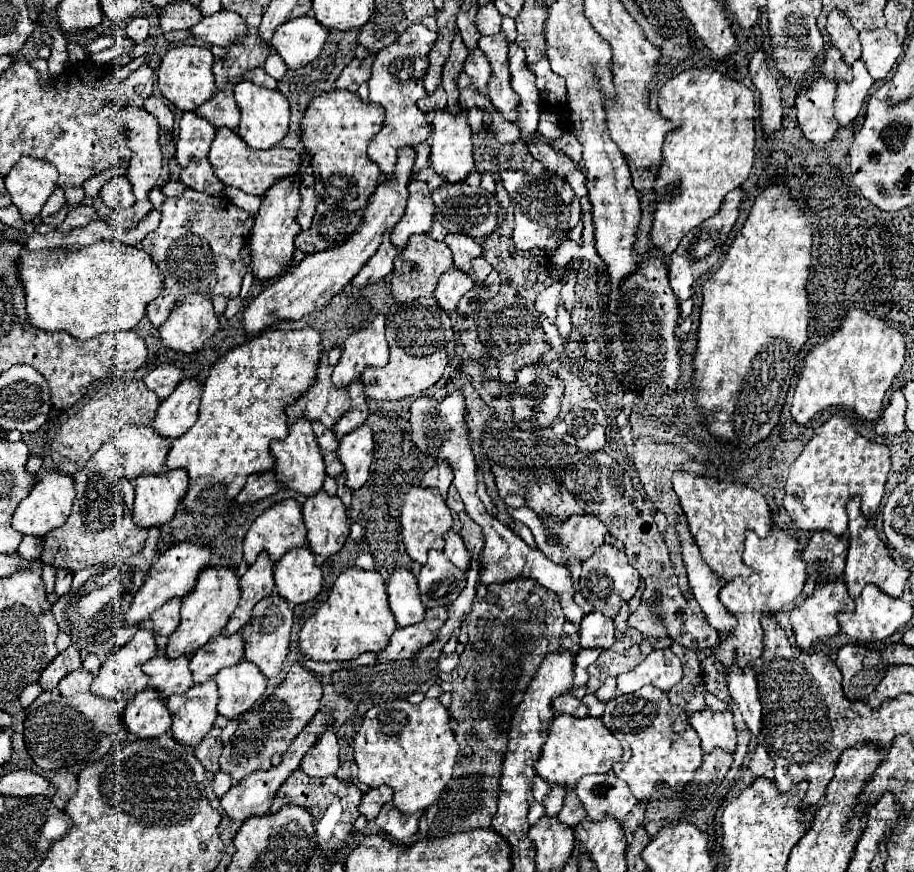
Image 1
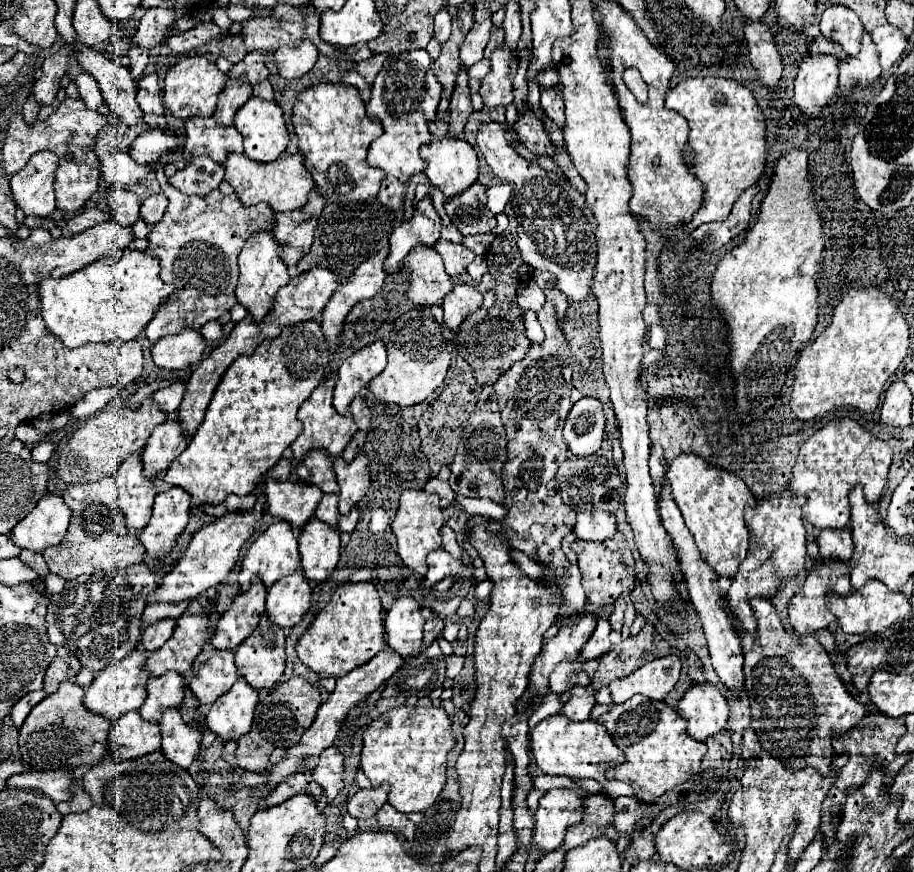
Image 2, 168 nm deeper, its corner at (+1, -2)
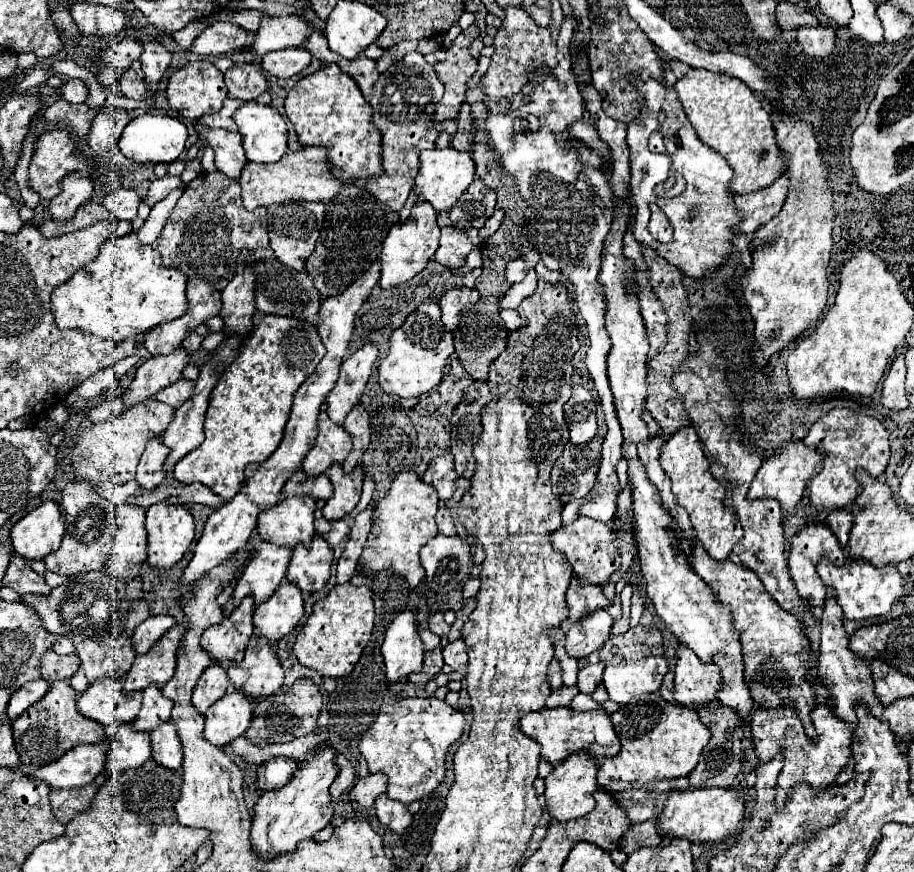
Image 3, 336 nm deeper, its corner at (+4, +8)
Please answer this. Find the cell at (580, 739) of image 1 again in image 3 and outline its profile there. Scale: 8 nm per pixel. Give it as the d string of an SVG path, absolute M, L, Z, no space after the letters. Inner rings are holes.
M555 707L555 709L539 709L521 719L521 731L535 739L541 745L541 757L551 765L559 765L569 755L587 751L597 763L605 757L615 757L619 753L619 739L613 731L611 719L603 709L597 711L575 711L571 707Z

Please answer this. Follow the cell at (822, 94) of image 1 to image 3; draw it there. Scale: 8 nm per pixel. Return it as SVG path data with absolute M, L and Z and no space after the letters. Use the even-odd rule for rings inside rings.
M821 25L819 29L801 27L797 31L797 43L799 43L801 53L805 53L805 57L817 59L817 61L827 61L833 53L835 31L829 25Z

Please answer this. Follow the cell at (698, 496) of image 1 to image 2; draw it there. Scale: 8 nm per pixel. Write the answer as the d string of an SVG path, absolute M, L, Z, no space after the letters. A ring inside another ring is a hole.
M694 451L676 455L668 467L666 479L672 487L672 497L684 515L686 527L690 529L702 553L702 559L706 559L706 563L718 575L732 577L744 561L750 545L750 531L744 523L744 509L746 505L756 507L752 491L740 477L706 463Z

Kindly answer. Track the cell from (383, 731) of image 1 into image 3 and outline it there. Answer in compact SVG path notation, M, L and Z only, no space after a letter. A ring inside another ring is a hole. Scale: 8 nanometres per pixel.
M435 697L427 699L397 699L395 703L383 705L377 713L375 723L367 729L367 733L359 741L359 751L365 757L369 765L369 773L385 773L389 779L389 799L397 799L405 805L423 799L429 795L445 777L445 753L447 749L461 737L463 733L463 713L455 707L447 705L445 701L439 701Z

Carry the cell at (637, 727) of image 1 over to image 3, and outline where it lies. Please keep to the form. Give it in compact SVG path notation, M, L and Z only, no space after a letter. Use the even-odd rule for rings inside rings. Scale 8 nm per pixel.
M635 697L629 705L611 713L611 721L621 741L621 751L617 757L605 759L597 773L599 785L611 793L621 791L625 785L643 787L653 781L687 777L695 769L699 755L711 737L695 709L669 705L665 701L657 703L653 697Z

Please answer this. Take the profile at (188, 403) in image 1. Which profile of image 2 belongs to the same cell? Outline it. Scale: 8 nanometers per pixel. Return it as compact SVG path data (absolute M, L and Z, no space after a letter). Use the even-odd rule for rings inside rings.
M170 415L168 423L156 427L156 431L150 435L144 447L144 475L148 479L156 479L158 475L162 475L172 465L172 461L186 449L186 445L188 441L182 437L180 423L174 415Z

